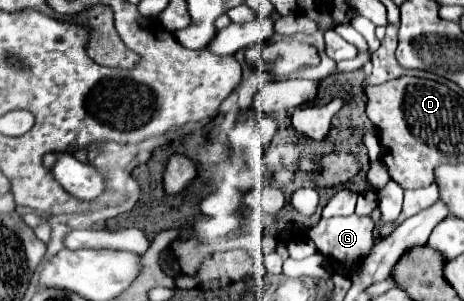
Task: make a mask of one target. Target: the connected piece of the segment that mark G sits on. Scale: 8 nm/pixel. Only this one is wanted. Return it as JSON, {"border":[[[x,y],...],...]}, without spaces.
{"border":[[[354,213],[347,217],[321,218],[315,226],[306,229],[306,237],[316,244],[317,250],[324,256],[332,256],[338,262],[356,262],[372,246],[372,228],[374,222],[369,216]]]}

